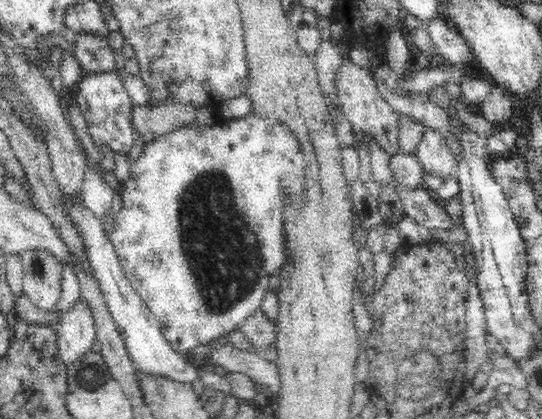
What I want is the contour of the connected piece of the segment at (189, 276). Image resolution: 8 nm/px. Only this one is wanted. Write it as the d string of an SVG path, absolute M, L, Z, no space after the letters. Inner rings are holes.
M254 112L241 118L226 118L222 126L214 123L212 127L204 127L196 120L167 135L156 137L144 147L143 153L136 159L136 163L130 166L128 179L122 183L119 192L121 209L113 216L113 228L108 238L112 242L112 247L118 256L126 279L138 292L146 304L146 309L150 310L160 323L164 338L177 353L185 356L198 345L210 344L212 341L222 339L226 334L230 334L230 331L239 331L246 319L256 315L257 309L265 300L266 292L270 289L272 273L280 271L287 262L283 228L285 207L289 206L290 202L297 202L301 206L305 191L310 187L307 181L307 175L310 172L312 170L307 167L303 151L300 151L300 142L296 136L292 135L292 130L284 125L284 122L277 121L263 113ZM242 233L244 233L244 243L246 243L244 247L240 247Z

